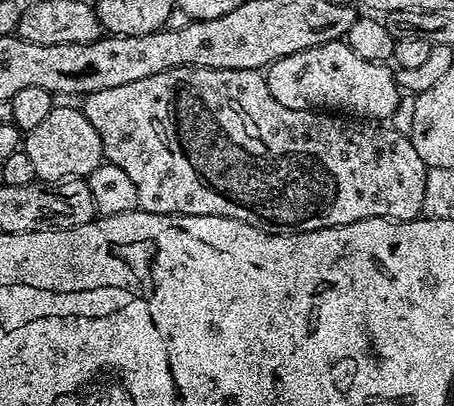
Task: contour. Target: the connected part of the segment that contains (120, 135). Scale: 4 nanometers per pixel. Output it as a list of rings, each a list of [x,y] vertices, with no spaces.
[[[179,67],[178,69],[166,69],[162,73],[154,73],[150,77],[142,77],[142,81],[130,81],[127,85],[114,85],[114,89],[98,89],[94,93],[83,96],[82,110],[86,121],[98,129],[98,137],[102,137],[102,149],[107,162],[118,165],[118,169],[123,169],[130,181],[134,181],[134,189],[138,189],[138,208],[150,213],[159,215],[217,215],[218,217],[230,217],[234,221],[242,221],[246,225],[254,225],[259,231],[270,231],[273,233],[291,233],[293,231],[317,231],[327,227],[337,227],[338,225],[350,225],[354,221],[363,219],[394,219],[403,221],[405,219],[421,218],[422,193],[426,193],[426,173],[427,165],[418,157],[414,145],[403,130],[395,131],[392,125],[377,125],[372,121],[361,121],[356,117],[345,117],[340,113],[317,113],[315,111],[299,111],[298,109],[286,109],[286,105],[274,101],[274,93],[270,93],[268,80],[260,71],[247,71],[246,69],[206,69],[205,67]]]

